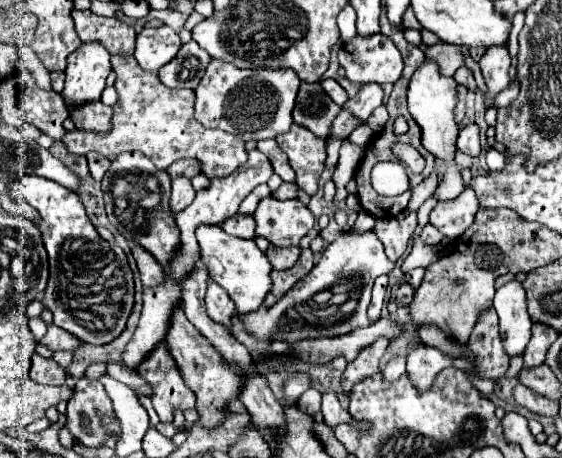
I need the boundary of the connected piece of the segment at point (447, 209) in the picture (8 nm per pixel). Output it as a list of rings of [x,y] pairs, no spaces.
[[[470,167],[464,169],[462,178],[466,185],[462,194],[454,198],[454,202],[438,202],[430,214],[430,224],[436,226],[450,240],[458,238],[474,222],[474,216],[480,208],[478,198],[470,188],[472,179]]]

